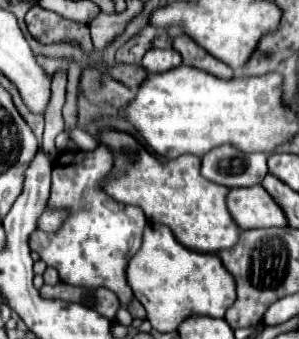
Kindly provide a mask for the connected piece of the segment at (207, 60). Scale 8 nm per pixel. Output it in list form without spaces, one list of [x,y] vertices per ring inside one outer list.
[[[179,35],[173,39],[173,49],[177,49],[183,57],[183,65],[191,65],[197,69],[203,69],[211,75],[217,75],[221,79],[231,79],[233,69],[225,65],[223,61],[209,55],[205,49],[201,49],[189,35]]]

